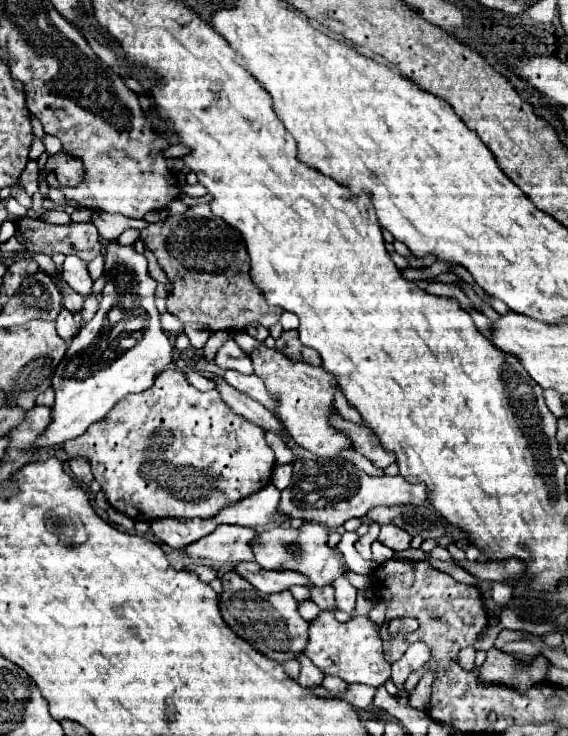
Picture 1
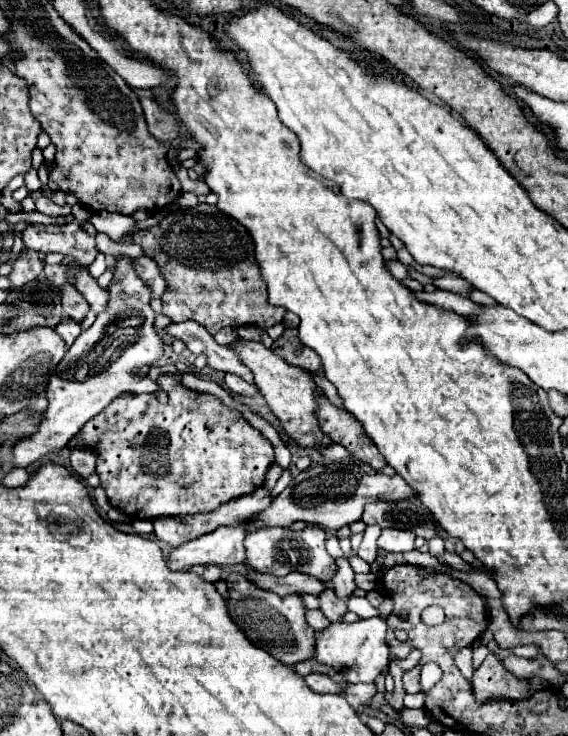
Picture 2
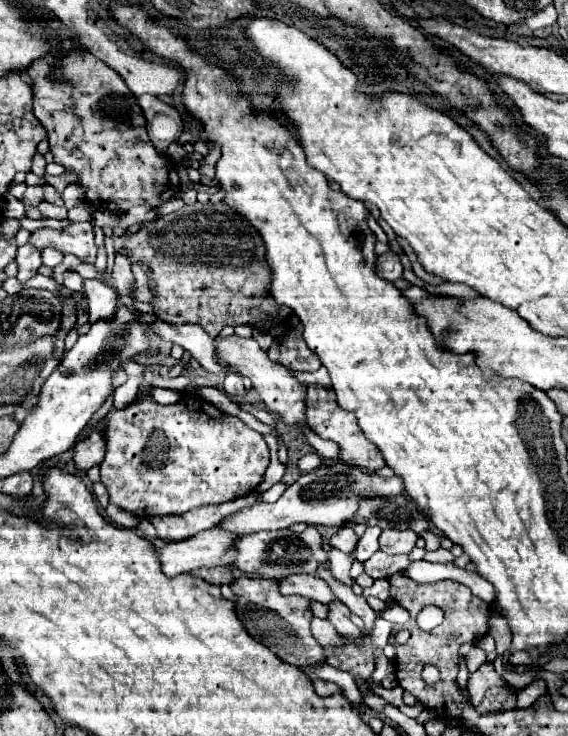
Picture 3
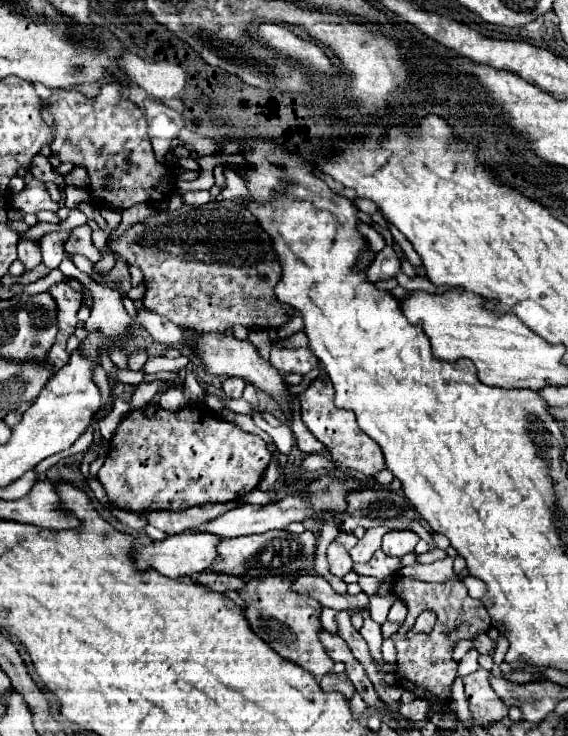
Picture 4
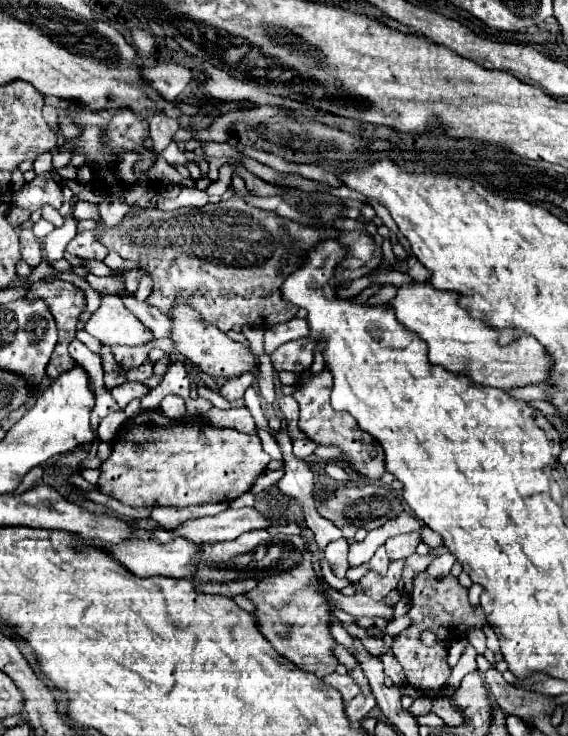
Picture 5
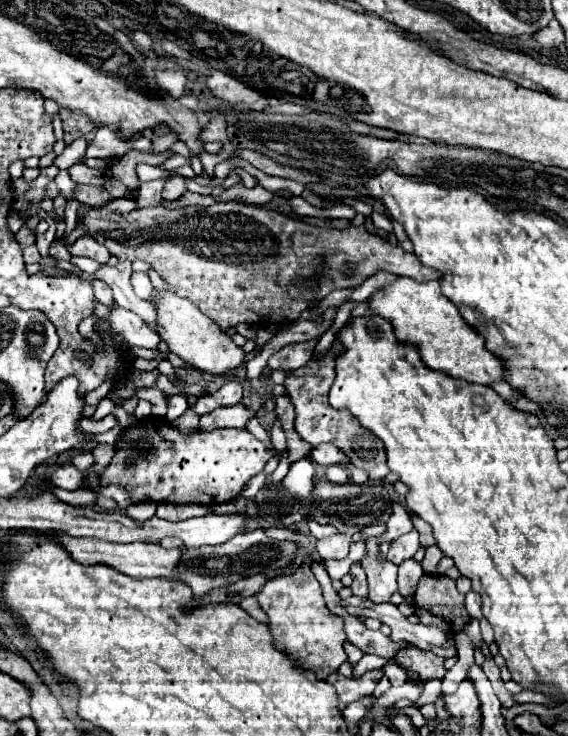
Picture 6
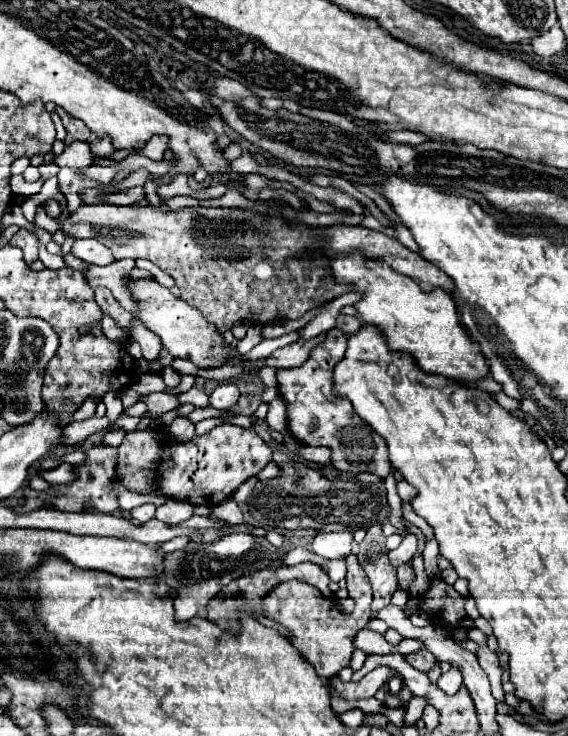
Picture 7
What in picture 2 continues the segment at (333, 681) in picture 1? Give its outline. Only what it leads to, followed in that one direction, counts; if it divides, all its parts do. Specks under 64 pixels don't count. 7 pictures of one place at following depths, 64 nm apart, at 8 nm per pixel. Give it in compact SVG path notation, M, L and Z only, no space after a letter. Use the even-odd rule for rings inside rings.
M373 683L349 684L347 690L341 693L358 713L365 712L365 704L370 704L374 694Z

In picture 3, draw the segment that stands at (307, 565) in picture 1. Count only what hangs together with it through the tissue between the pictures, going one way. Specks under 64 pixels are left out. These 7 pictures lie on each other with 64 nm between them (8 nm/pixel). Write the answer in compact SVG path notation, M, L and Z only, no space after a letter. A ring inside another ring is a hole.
M308 526L302 534L292 530L262 530L248 536L240 536L236 542L240 558L234 566L246 574L260 578L286 578L290 574L318 574L320 566L328 566L328 552L322 548L322 536L318 528Z

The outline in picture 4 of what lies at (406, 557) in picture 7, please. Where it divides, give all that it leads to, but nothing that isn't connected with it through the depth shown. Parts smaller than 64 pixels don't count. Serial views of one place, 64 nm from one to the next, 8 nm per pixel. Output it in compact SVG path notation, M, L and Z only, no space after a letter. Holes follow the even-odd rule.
M390 530L382 538L382 550L388 556L404 556L414 550L418 540L418 534L414 534L412 530Z

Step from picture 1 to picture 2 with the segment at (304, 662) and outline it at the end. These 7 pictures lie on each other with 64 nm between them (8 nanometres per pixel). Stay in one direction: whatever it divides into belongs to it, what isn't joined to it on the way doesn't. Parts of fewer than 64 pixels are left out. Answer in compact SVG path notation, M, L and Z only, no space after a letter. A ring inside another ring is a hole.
M312 672L312 674L306 674L304 680L306 680L306 684L308 684L312 690L316 690L316 692L322 692L322 694L324 694L324 692L338 692L334 680L332 680L330 676L326 676L326 674Z

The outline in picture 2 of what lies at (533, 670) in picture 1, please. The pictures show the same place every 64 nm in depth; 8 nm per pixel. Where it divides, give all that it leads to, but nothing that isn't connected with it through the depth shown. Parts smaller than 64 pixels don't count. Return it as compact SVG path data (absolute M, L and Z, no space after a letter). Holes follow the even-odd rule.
M494 652L486 656L486 660L478 670L474 670L474 676L470 682L480 702L488 702L488 698L520 700L528 694L528 688L530 688L530 682L506 670L504 660L500 660Z

